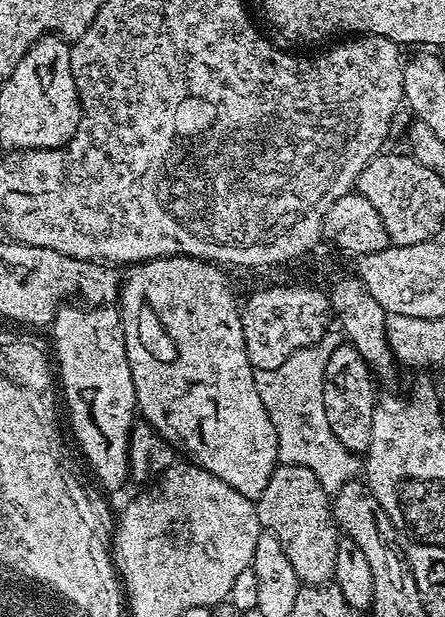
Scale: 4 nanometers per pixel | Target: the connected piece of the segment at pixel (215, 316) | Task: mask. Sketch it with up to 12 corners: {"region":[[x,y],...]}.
{"region":[[219,264],[129,268],[141,416],[257,500],[280,466]]}

